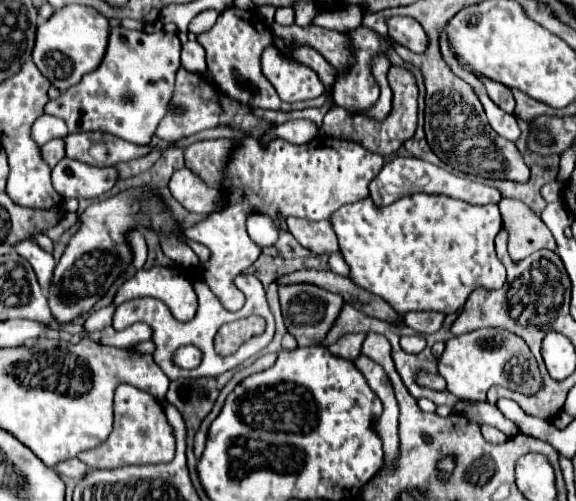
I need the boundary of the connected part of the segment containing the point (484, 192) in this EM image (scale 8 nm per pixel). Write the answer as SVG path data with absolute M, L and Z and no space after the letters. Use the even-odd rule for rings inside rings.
M397 156L391 162L387 162L381 168L381 172L371 180L369 192L371 192L373 202L379 204L379 206L389 206L395 200L399 200L403 196L409 196L409 194L415 194L415 192L445 194L445 196L451 196L451 198L471 202L473 205L499 204L499 200L503 198L501 192L487 179L459 172L459 170L455 170L448 165L435 166L435 164L429 164L429 162L413 158L413 156L405 156L405 158Z

